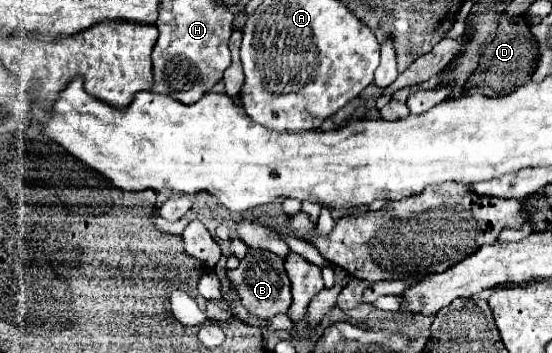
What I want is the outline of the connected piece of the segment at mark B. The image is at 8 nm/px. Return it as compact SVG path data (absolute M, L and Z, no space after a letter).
M250 249L248 255L244 257L244 261L240 261L240 267L234 271L228 271L228 279L232 281L232 287L242 297L242 305L250 313L254 313L262 319L272 319L278 313L286 313L292 303L290 279L284 271L284 261L280 257L276 257L274 253Z

